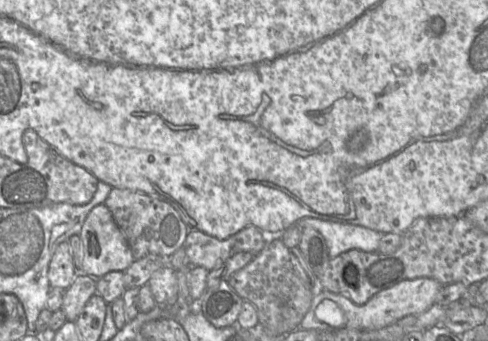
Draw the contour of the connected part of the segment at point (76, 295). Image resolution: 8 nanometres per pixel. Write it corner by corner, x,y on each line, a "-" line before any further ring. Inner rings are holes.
79,273
65,290
61,310
67,321
75,322
89,299
96,294
97,279

